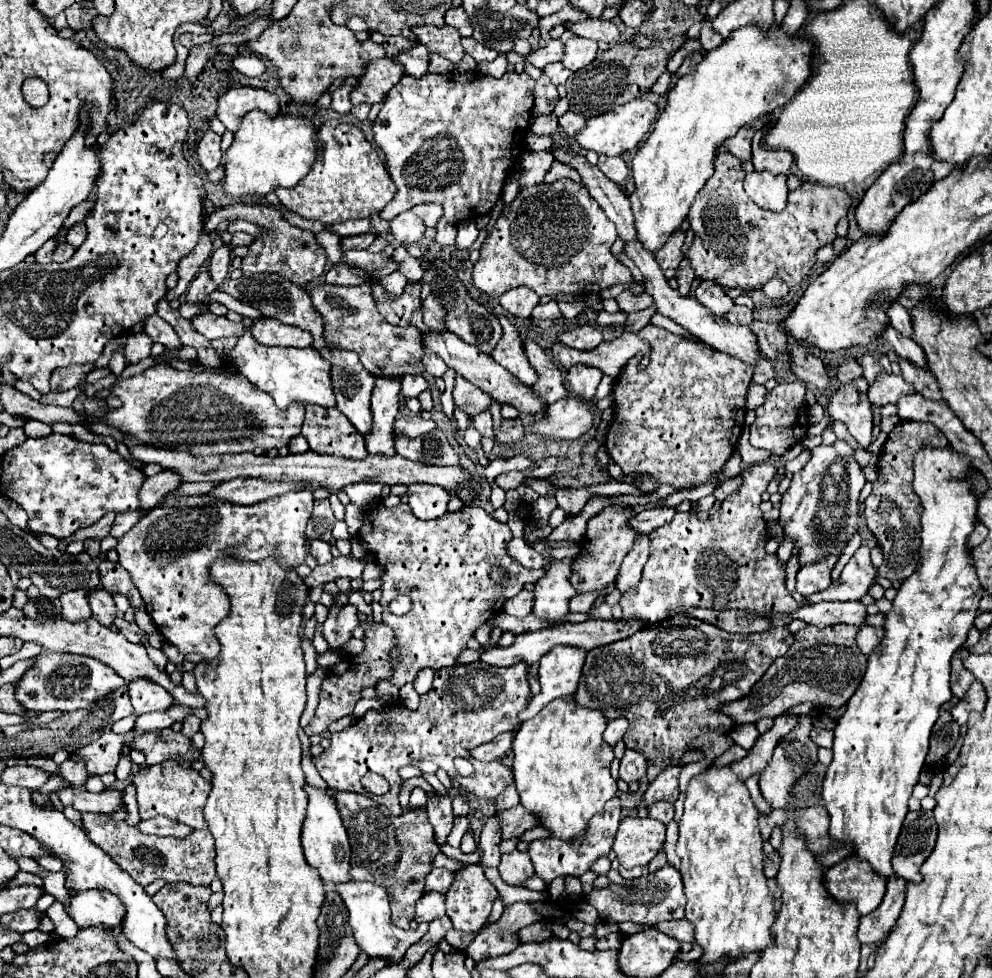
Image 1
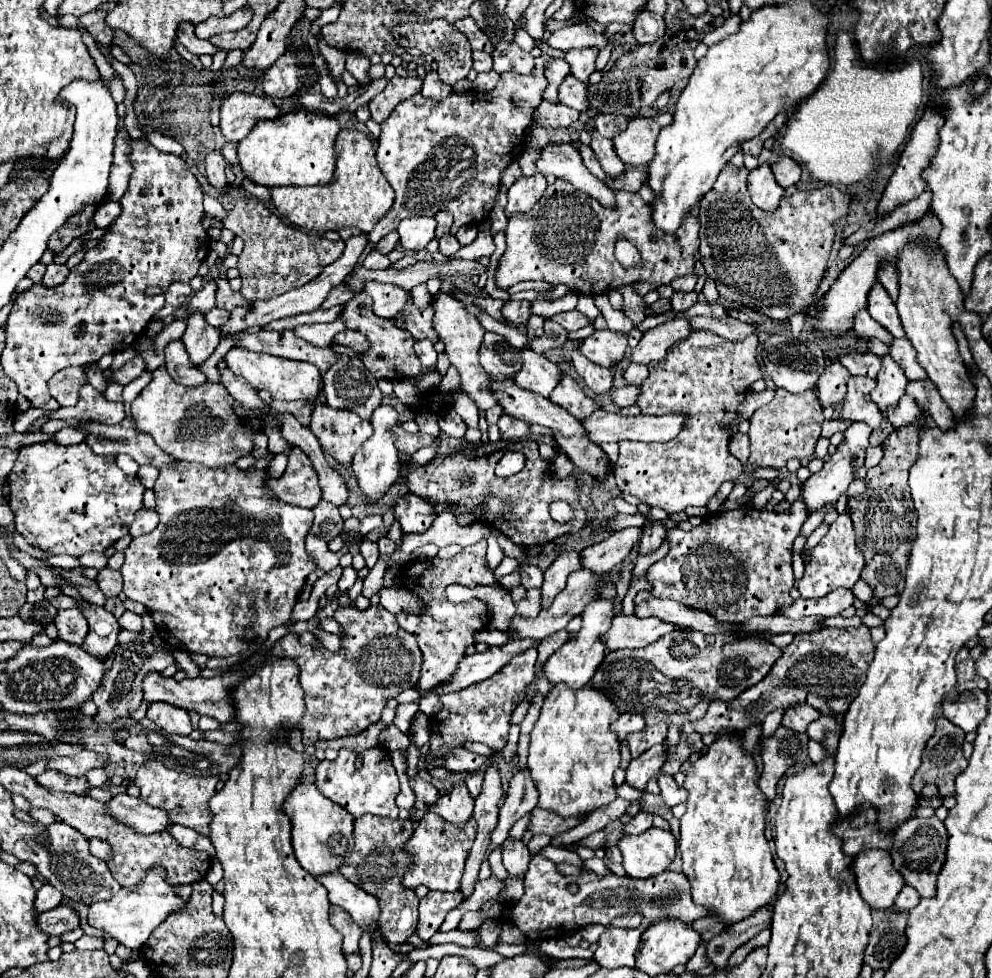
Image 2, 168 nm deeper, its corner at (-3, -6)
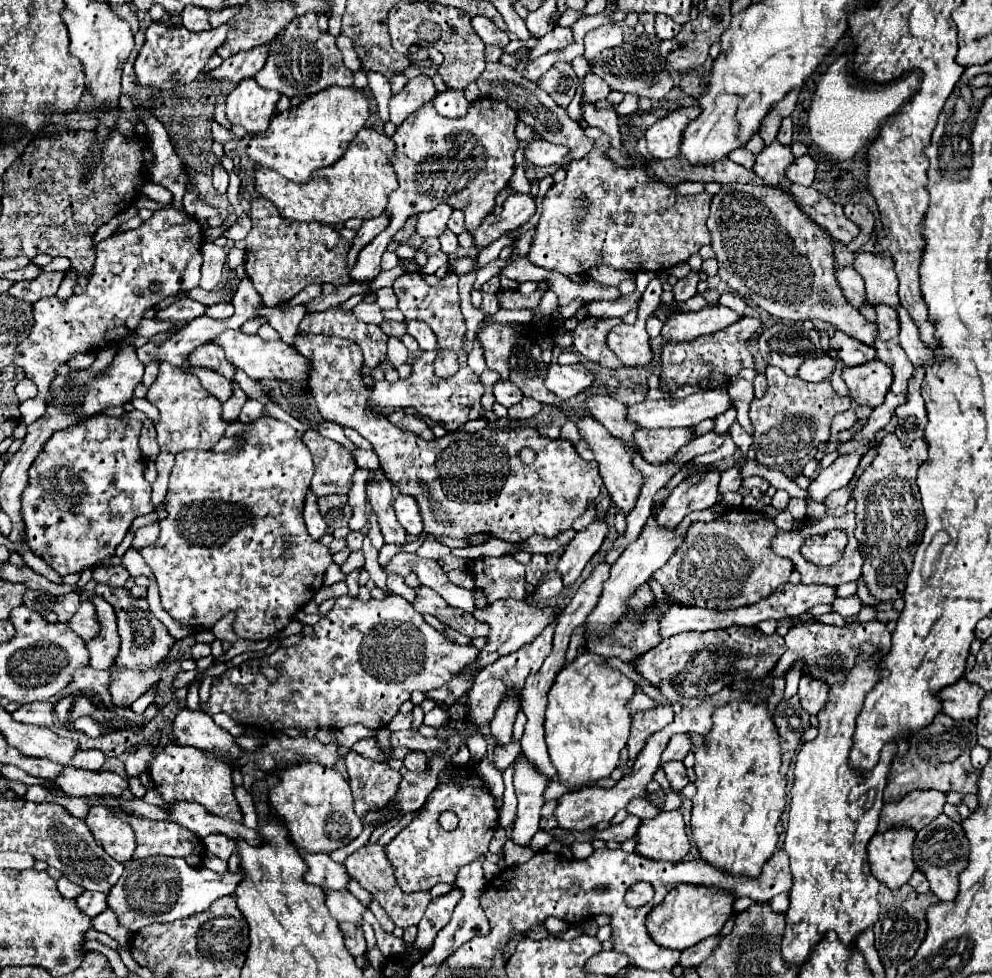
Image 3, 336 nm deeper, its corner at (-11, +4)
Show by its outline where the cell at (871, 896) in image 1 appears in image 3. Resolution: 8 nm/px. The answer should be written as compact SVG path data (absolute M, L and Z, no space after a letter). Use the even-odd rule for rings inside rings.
M895 828L895 832L877 832L867 846L869 866L873 876L887 884L887 888L897 890L915 872L911 860L911 848L915 840L915 830Z

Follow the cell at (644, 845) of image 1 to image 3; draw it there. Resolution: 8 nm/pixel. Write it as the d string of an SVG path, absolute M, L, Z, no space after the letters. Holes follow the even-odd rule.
M679 810L661 812L651 820L643 820L637 830L635 852L657 862L681 862L691 844Z

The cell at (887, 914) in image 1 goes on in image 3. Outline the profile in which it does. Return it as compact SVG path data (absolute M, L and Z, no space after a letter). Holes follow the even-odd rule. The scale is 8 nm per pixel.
M915 870L911 880L909 880L909 886L915 890L915 892L927 892L929 890L929 884L927 884L927 878L923 876L923 872Z

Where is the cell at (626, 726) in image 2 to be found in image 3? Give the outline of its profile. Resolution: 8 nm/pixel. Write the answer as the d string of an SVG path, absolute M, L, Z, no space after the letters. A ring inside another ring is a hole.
M637 690L633 694L633 698L627 702L627 708L631 710L631 714L635 714L639 710L649 710L649 708L655 708L655 706L657 706L657 702L651 700L649 696L645 696L641 690Z

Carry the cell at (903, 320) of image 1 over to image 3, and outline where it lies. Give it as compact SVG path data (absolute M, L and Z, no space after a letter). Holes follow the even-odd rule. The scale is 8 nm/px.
M859 252L855 258L855 270L865 280L869 304L887 304L899 310L901 300L897 296L897 274L893 270L891 256Z

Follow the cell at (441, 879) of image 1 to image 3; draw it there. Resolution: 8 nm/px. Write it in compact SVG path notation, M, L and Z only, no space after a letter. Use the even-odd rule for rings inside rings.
M459 766L453 774L453 780L449 784L437 786L437 790L429 796L425 810L385 846L385 852L395 866L399 886L405 892L415 892L431 890L439 882L455 884L459 868L487 852L491 840L491 826L493 832L499 826L497 818L499 814L489 788L485 788L483 780L473 768ZM435 806L445 806L459 816L459 826L453 832L447 832L439 826L435 818Z

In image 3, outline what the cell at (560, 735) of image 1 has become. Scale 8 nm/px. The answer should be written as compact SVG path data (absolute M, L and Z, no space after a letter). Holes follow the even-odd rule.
M581 652L559 676L549 690L545 716L545 742L557 768L559 782L569 790L585 788L601 778L609 778L619 764L619 752L627 744L631 712L625 708L635 692L635 682L619 670L609 668L593 652Z

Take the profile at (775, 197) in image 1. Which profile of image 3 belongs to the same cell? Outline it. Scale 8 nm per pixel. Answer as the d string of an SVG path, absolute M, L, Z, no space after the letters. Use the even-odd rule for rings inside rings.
M775 140L773 144L765 146L765 150L761 154L757 154L753 172L767 186L779 186L779 182L785 178L785 168L791 164L791 160L795 160L791 148L779 144Z

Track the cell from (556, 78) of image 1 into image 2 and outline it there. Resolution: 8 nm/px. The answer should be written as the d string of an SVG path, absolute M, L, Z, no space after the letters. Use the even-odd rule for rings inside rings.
M569 74L569 78L561 84L559 88L559 96L561 96L561 102L575 108L575 110L585 110L589 106L587 102L587 86L583 82L579 82L573 74Z

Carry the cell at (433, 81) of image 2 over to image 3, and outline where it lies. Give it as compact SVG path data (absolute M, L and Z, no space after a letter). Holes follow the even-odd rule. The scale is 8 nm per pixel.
M445 88L443 92L437 92L433 106L439 114L455 118L455 116L465 116L469 102L463 94L463 90L453 90L453 88Z

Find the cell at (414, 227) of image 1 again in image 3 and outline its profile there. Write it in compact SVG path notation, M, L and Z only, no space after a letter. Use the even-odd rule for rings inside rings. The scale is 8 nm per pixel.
M439 204L437 208L433 208L429 212L417 214L417 234L421 238L441 236L443 230L447 228L447 220L449 220L451 212L453 212L453 208L449 204Z

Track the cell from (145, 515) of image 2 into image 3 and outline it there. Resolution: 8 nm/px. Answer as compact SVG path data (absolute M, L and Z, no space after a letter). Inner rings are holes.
M159 520L157 522L151 522L147 526L141 526L137 532L135 532L135 540L133 540L133 546L135 550L147 546L147 544L153 544L159 536Z

